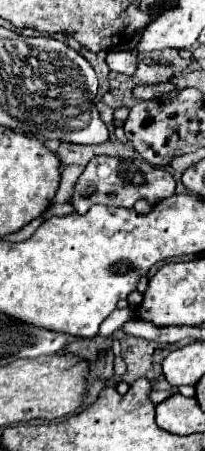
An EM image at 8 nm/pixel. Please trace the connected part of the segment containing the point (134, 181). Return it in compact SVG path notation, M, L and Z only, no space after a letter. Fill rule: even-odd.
M97 155L91 159L87 169L79 177L71 203L75 205L77 213L87 213L87 209L97 203L111 205L111 207L133 207L135 201L145 199L151 205L155 205L155 203L171 197L173 193L175 193L175 179L171 173L167 173L159 167L153 167L143 159L119 159L119 157ZM99 171L111 171L111 173L101 177Z

